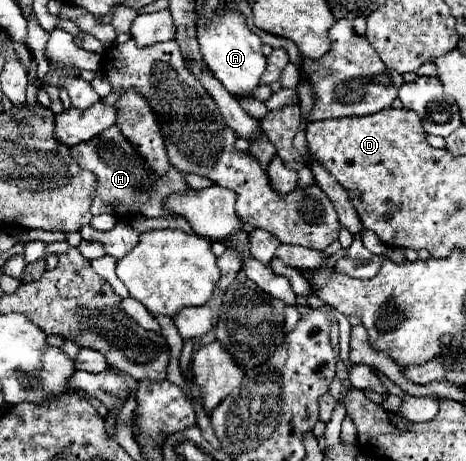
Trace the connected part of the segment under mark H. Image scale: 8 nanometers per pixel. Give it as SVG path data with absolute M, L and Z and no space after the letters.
M117 125L105 129L105 133L99 133L97 137L83 141L81 145L71 147L73 159L95 173L99 181L99 189L93 197L91 203L91 213L101 215L101 213L115 213L119 219L127 217L127 213L143 215L143 217L177 217L171 209L167 209L163 203L169 195L173 193L189 193L191 187L185 181L185 173L179 169L171 167L165 175L155 175L153 169L145 163L145 159L137 153L137 149L131 145L131 141L121 133Z

